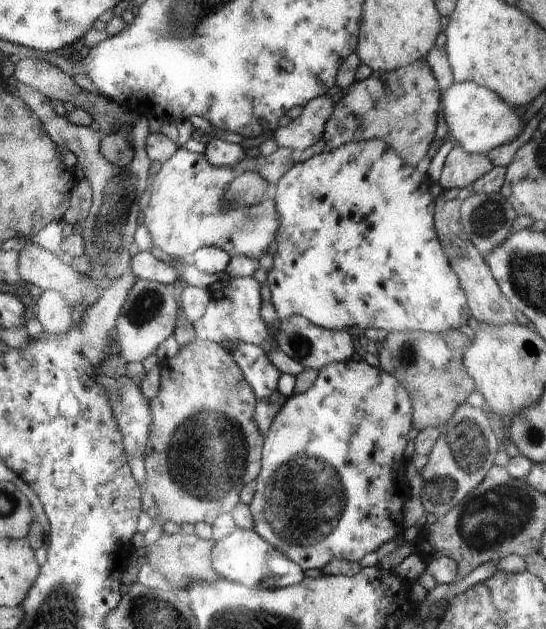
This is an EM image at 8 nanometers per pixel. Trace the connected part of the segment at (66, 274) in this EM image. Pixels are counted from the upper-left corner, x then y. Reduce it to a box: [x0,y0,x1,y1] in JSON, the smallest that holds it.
[19,242,97,306]

